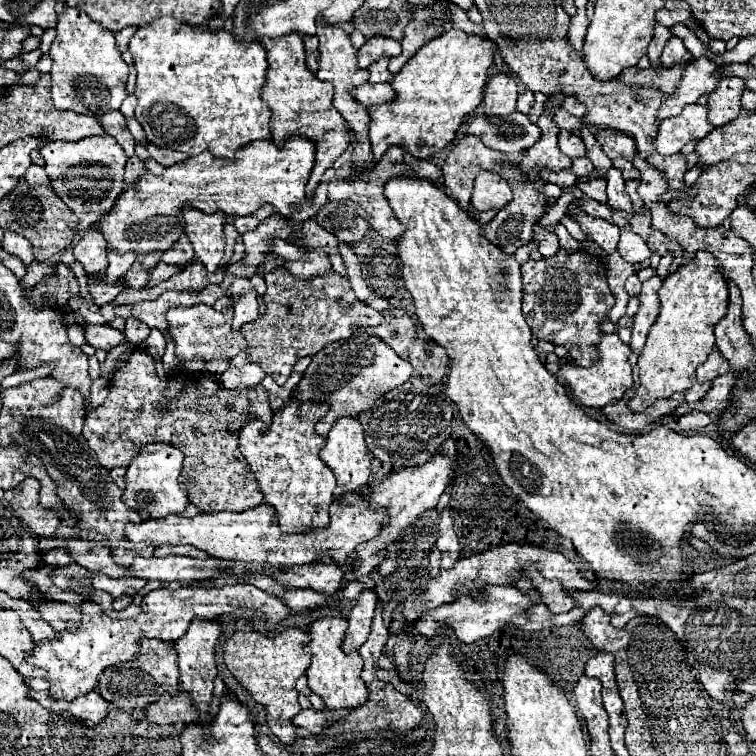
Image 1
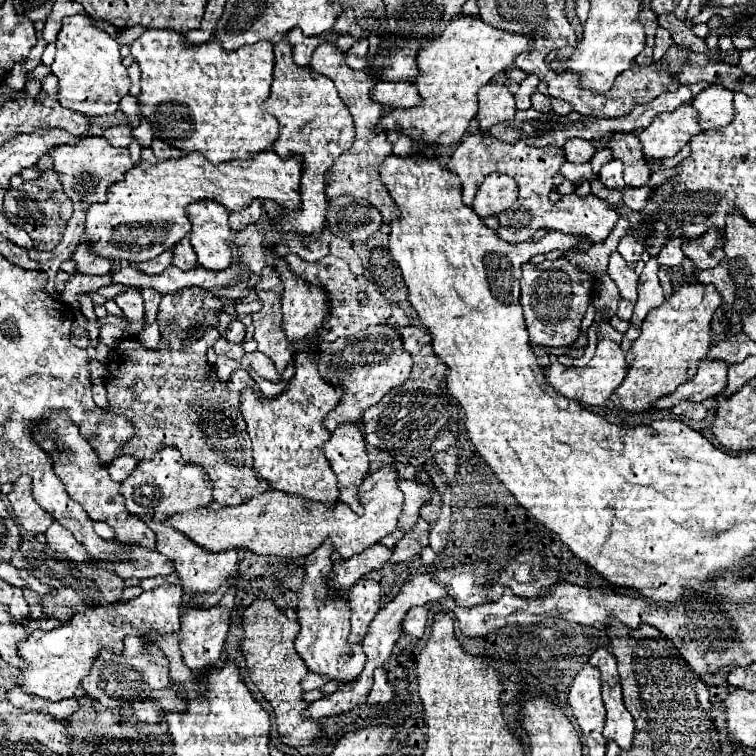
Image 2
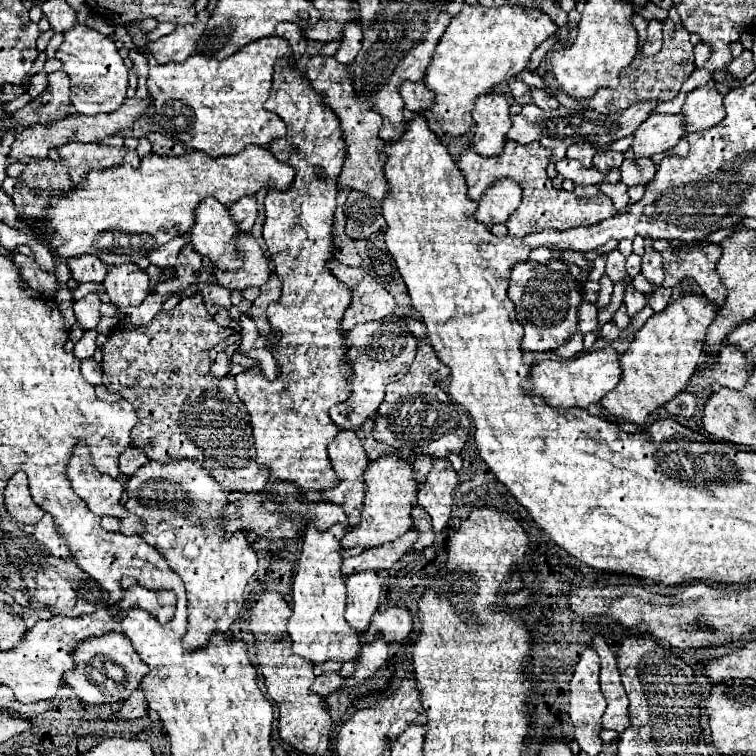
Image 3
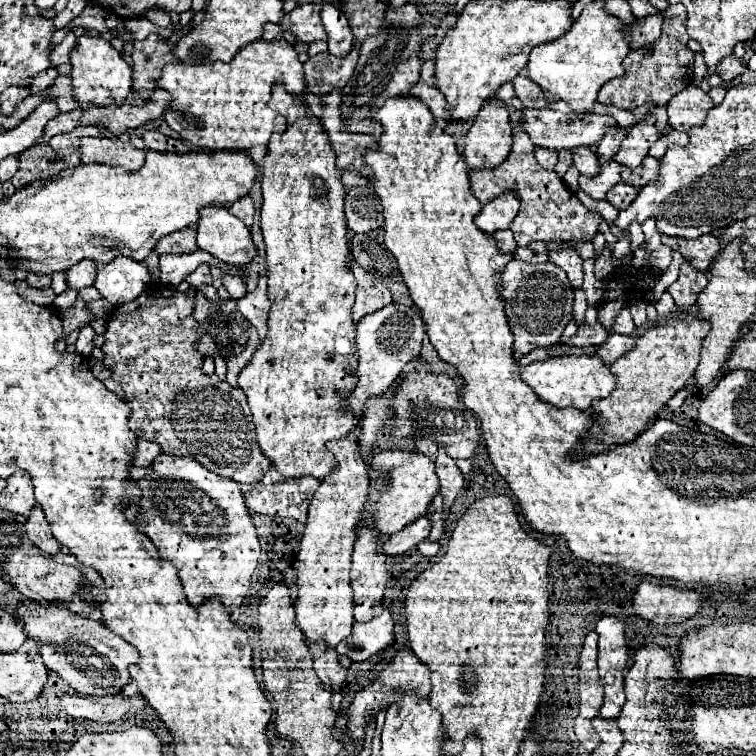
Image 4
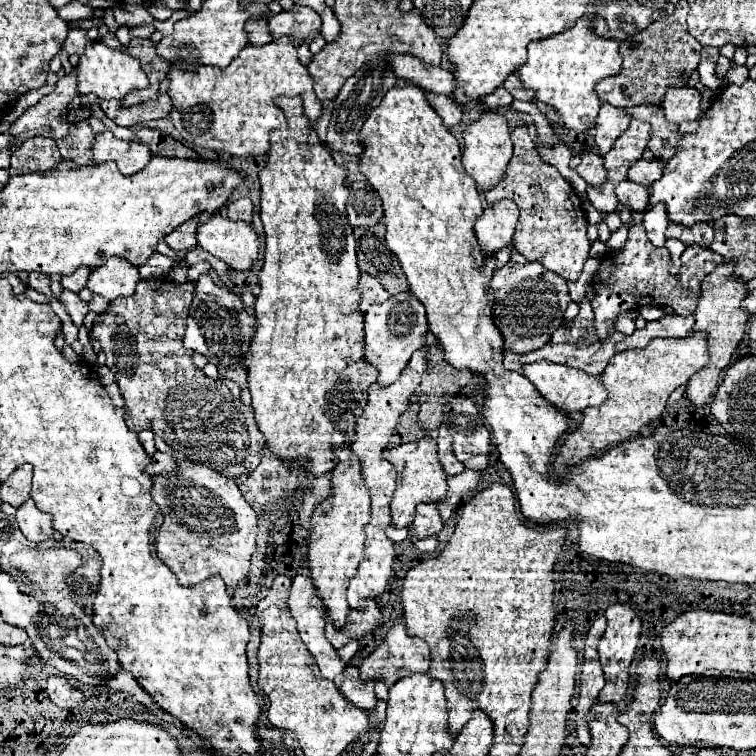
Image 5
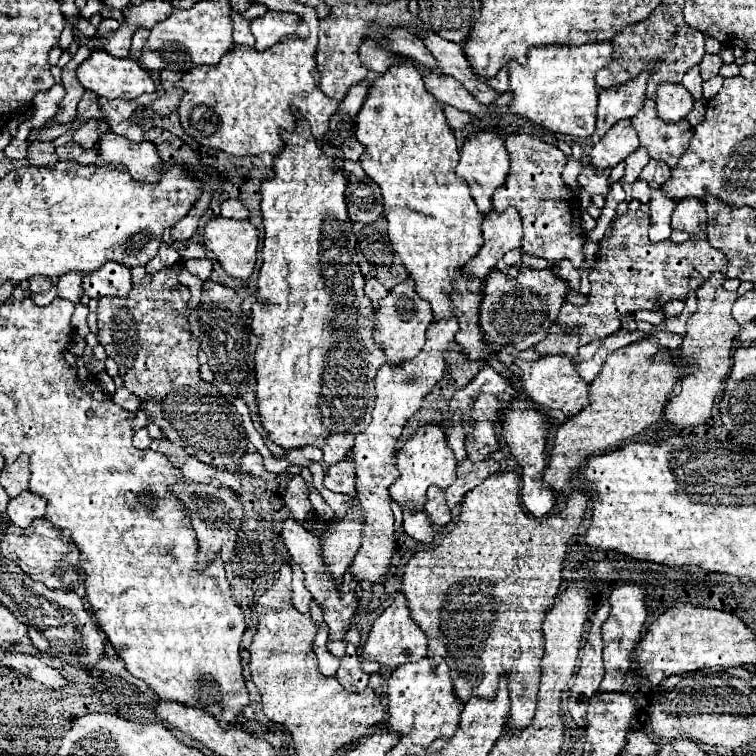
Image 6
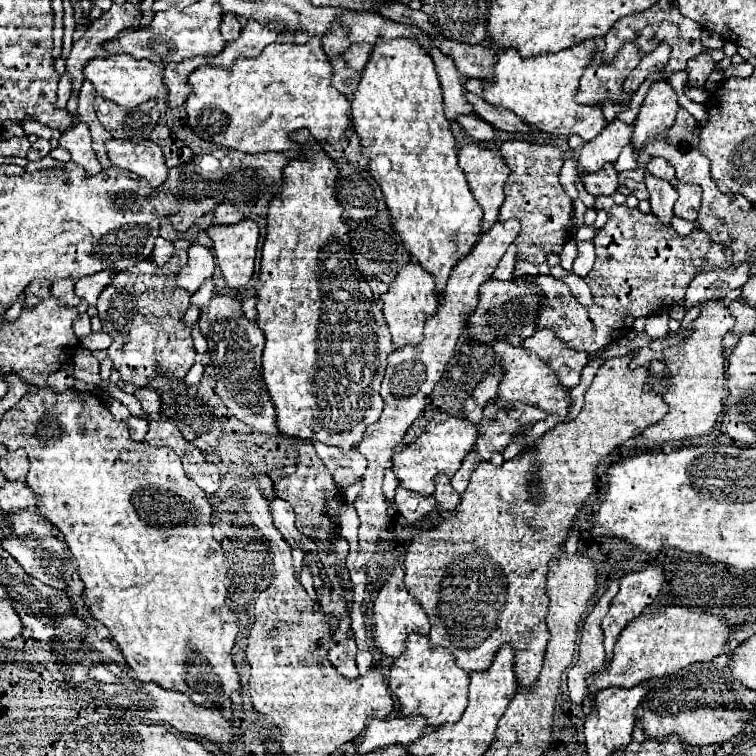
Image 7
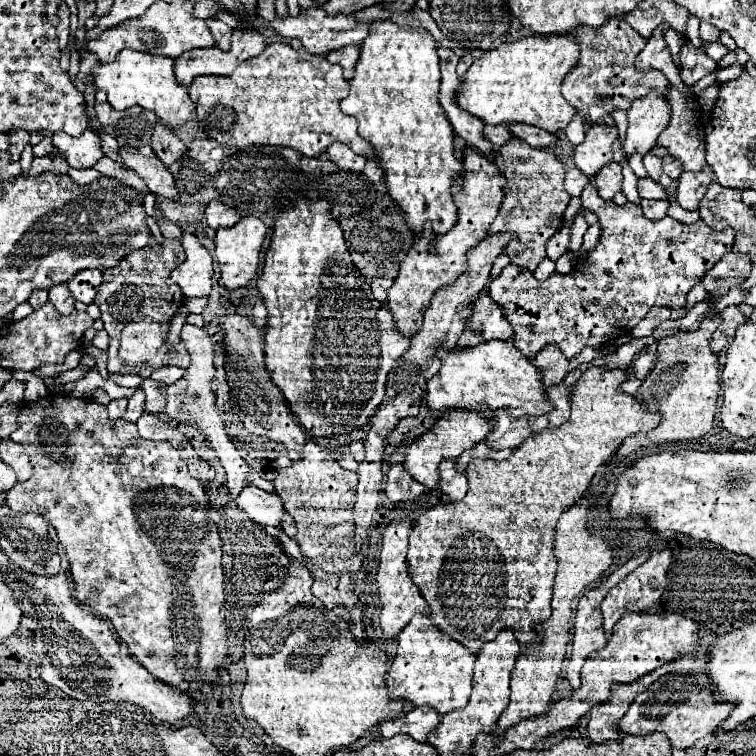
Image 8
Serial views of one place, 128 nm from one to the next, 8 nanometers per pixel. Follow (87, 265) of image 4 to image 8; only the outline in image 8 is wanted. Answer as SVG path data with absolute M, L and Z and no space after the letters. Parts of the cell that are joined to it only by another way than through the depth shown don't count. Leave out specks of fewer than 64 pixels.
M60 284L60 286L50 288L48 294L50 294L50 302L56 306L56 310L58 310L60 314L70 314L70 312L74 312L74 302L76 302L76 300L72 300L72 294L68 292L68 286L66 286L66 284Z

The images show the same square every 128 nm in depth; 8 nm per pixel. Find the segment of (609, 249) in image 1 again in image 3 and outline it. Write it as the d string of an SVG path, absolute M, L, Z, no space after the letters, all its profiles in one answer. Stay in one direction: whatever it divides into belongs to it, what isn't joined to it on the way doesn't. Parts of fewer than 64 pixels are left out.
M508 140L504 144L504 150L500 152L500 156L480 156L476 154L474 148L466 148L460 154L458 160L458 168L466 178L466 186L468 186L468 198L470 200L480 200L482 192L498 178L514 178L520 188L522 188L522 202L520 206L512 212L512 216L506 222L508 234L522 238L526 234L532 232L540 232L546 228L552 230L568 230L568 228L576 228L576 226L594 226L600 224L606 218L612 218L618 214L616 208L612 208L612 200L608 200L608 196L598 194L592 198L580 198L572 192L566 190L554 190L552 188L552 180L546 174L546 166L552 162L552 152L548 152L548 148L542 148L536 142L530 144L518 144Z

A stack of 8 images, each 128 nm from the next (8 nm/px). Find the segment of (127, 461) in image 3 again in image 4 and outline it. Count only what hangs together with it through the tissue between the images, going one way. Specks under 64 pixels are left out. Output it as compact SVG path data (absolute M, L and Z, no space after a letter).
M138 440L138 448L136 448L136 456L132 458L132 464L148 468L158 454L160 454L160 446L158 444L146 442L146 440Z

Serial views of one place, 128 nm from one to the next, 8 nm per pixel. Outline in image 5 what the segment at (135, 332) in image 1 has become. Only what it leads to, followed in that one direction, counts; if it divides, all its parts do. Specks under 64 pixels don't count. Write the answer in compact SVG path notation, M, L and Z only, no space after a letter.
M110 258L100 268L92 270L86 286L94 294L116 300L120 296L132 296L138 282L140 274L134 264L128 264L124 258Z

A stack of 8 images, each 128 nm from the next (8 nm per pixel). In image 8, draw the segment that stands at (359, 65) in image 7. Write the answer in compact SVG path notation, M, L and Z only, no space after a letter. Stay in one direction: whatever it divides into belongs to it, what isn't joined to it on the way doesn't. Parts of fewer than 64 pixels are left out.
M348 46L348 48L340 48L334 50L326 56L332 64L340 64L346 70L352 70L356 66L356 60L360 58L360 48L358 46Z

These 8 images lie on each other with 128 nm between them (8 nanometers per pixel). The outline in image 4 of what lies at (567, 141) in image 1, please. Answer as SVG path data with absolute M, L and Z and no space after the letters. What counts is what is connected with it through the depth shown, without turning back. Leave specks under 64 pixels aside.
M576 146L570 152L572 152L572 162L574 162L574 166L578 168L580 174L592 178L600 172L600 164L596 160L596 154L588 146Z

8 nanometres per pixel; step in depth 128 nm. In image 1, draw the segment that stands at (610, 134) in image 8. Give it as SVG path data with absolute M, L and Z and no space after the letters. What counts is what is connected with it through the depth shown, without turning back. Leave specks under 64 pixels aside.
M690 104L680 116L660 122L654 146L660 154L678 154L684 144L690 140L702 140L712 130L714 126L708 122L708 106Z

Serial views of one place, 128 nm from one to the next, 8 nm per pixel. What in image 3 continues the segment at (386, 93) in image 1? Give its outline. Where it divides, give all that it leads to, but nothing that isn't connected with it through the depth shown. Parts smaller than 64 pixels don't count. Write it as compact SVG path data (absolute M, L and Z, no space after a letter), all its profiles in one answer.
M402 82L400 96L404 98L404 108L410 112L420 112L434 102L434 94L422 82Z

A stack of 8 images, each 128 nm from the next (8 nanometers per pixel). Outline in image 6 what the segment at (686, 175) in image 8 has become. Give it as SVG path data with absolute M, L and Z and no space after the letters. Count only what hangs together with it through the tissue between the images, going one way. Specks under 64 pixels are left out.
M686 198L676 204L672 214L672 230L684 230L690 236L706 230L706 210L704 202L698 198Z

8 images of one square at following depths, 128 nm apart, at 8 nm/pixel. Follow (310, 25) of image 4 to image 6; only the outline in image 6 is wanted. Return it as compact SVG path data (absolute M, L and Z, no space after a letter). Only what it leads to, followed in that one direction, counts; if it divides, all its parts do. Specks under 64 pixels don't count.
M268 10L262 18L252 20L252 34L256 38L256 50L266 50L276 42L294 36L296 26L302 22L298 14L282 14Z

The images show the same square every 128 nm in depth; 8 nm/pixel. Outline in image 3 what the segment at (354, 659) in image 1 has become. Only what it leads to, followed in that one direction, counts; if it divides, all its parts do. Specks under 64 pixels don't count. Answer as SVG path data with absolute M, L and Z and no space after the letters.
M312 524L304 532L302 554L298 560L298 570L292 584L292 618L288 622L288 634L292 640L292 652L306 658L312 664L322 662L350 662L360 654L362 640L356 632L352 632L350 624L344 620L346 608L346 582L340 574L342 564L342 546L340 536L346 534L342 524L328 528L326 532L318 532Z

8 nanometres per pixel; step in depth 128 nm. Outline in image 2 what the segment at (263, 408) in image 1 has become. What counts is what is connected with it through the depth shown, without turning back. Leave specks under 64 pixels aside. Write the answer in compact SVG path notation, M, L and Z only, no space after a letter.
M166 326L160 350L148 350L138 340L122 340L110 354L106 378L108 406L104 410L128 418L134 426L130 442L120 450L122 454L146 460L152 458L160 446L174 446L182 452L184 462L204 468L214 488L214 502L222 506L238 506L270 488L254 470L250 440L232 440L234 428L216 428L216 432L212 432L212 428L200 428L196 416L204 412L204 404L208 404L212 396L216 396L216 408L220 408L224 416L228 416L228 412L240 412L242 390L252 388L254 392L260 392L260 388L242 369L236 370L229 382L220 384L206 360L206 350L220 338L216 328L208 328L208 332L192 344L184 342L186 332L190 330Z

